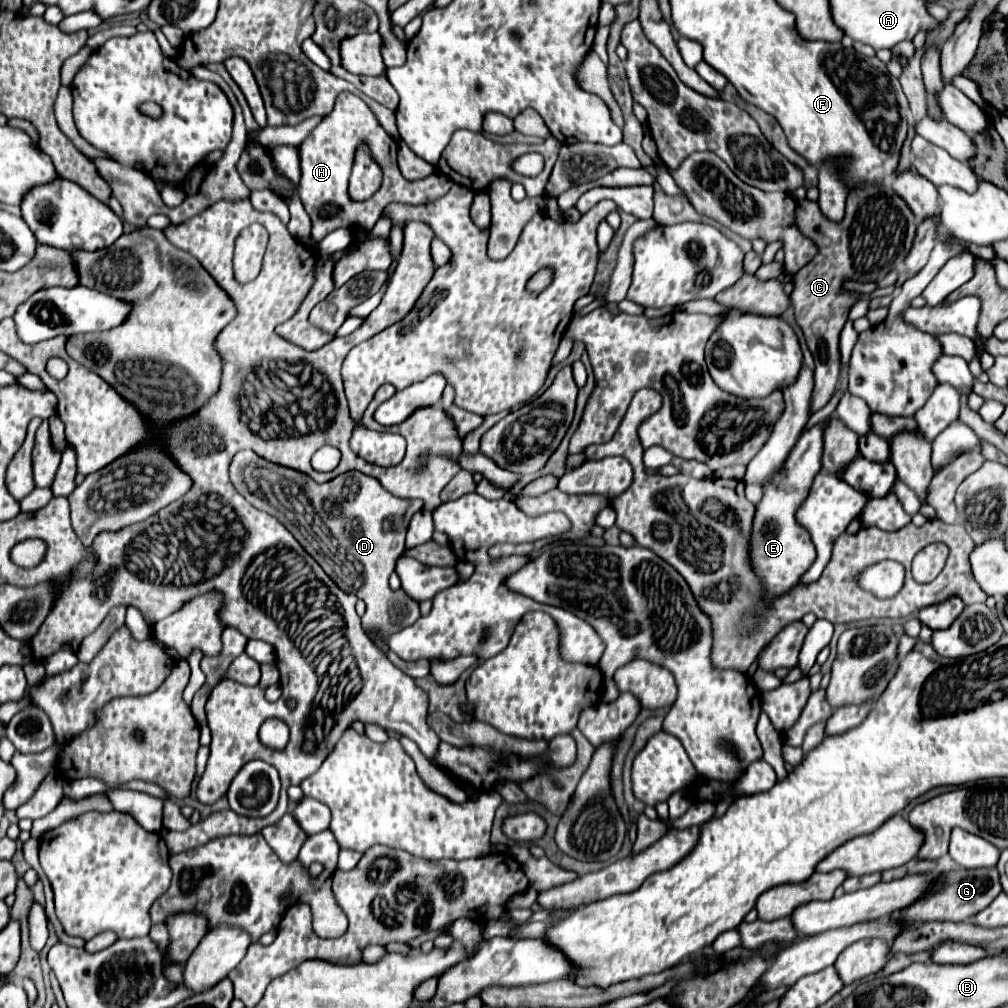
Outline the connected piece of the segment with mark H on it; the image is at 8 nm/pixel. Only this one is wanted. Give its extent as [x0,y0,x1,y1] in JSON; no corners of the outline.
[298,92,452,242]

